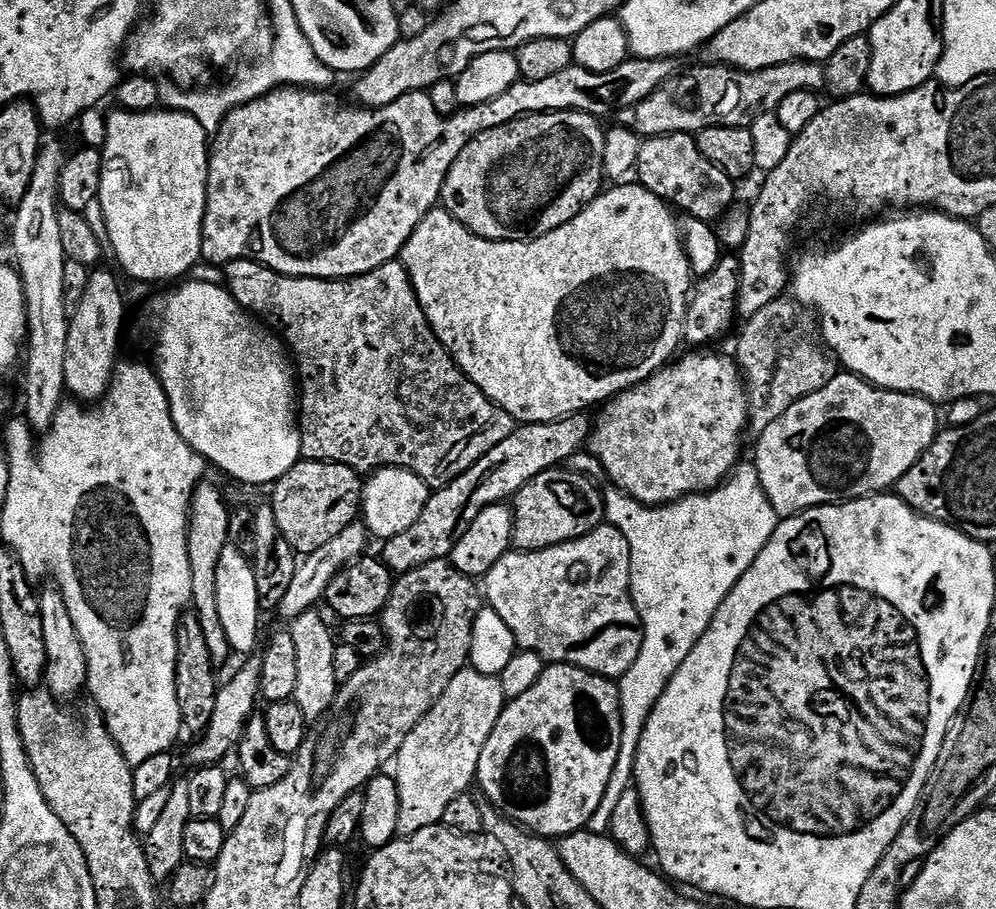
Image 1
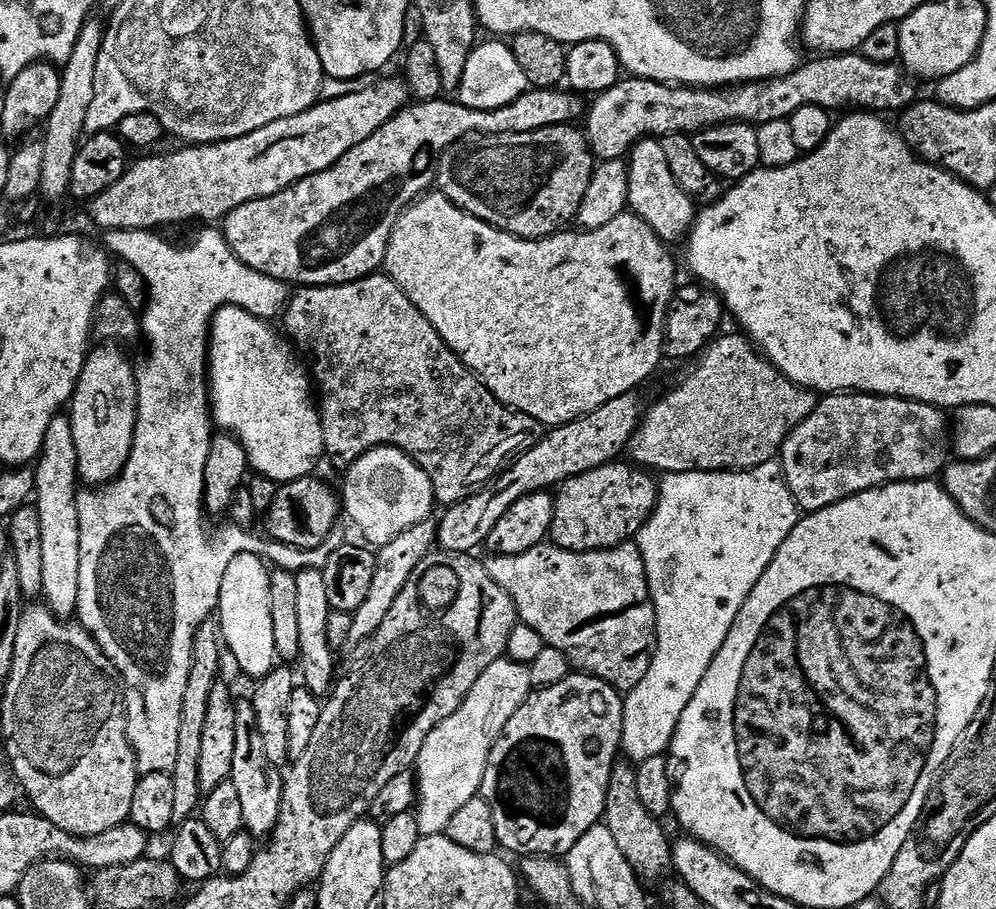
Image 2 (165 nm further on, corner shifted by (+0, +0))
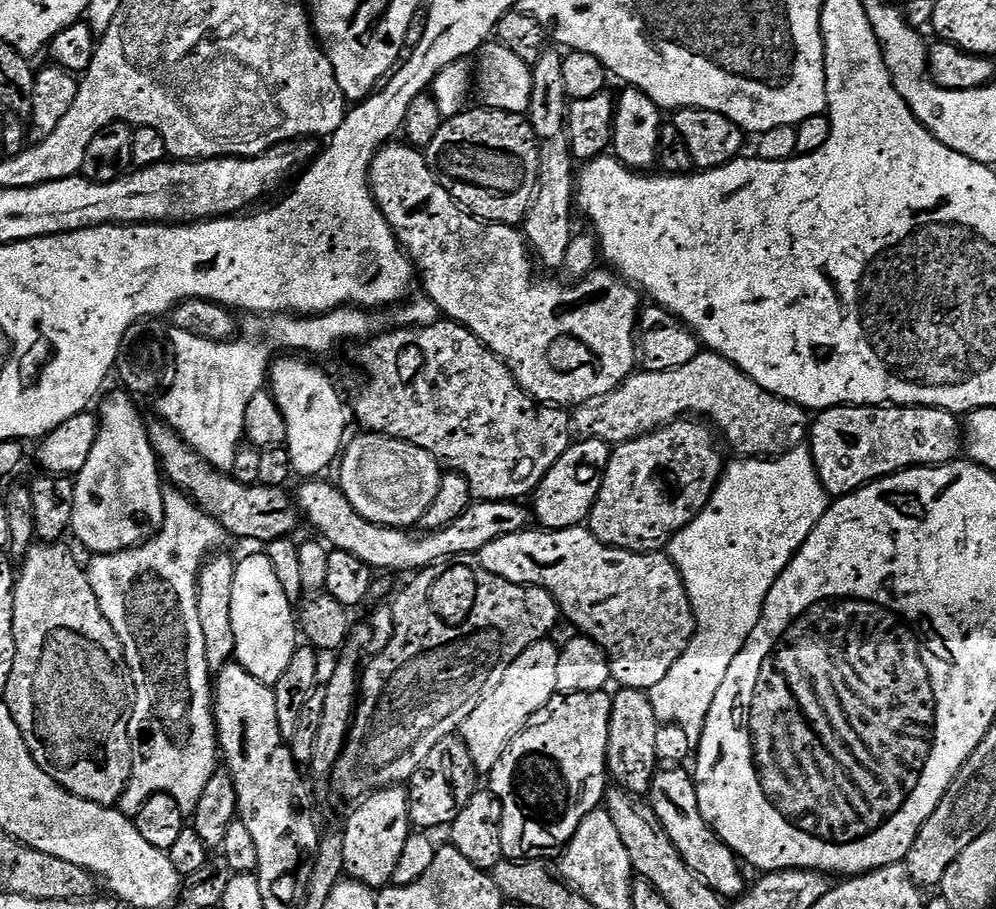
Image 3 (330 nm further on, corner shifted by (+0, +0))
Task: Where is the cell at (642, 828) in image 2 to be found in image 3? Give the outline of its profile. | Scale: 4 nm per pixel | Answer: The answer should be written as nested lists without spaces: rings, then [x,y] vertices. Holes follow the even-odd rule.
[[[625,687],[619,691],[613,695],[609,755],[618,758],[625,789],[633,795],[644,796],[653,789],[654,778],[660,768],[658,740],[662,722],[649,693],[643,689]]]

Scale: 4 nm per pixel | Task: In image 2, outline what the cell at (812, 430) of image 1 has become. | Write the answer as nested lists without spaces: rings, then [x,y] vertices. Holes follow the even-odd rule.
[[[853,391],[825,395],[816,409],[784,439],[778,457],[797,508],[804,514],[817,512],[847,496],[883,488],[885,484],[939,477],[950,460],[950,424],[947,419],[944,421],[944,416],[935,404],[902,400],[898,396],[874,396]]]

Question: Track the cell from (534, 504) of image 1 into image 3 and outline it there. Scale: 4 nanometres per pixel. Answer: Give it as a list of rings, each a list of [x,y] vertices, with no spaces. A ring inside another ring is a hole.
[[[681,418],[673,420],[666,428],[615,445],[598,498],[586,521],[588,531],[611,548],[621,548],[627,552],[656,554],[667,549],[672,539],[707,507],[716,485],[720,483],[722,463],[720,452],[715,448],[716,440],[718,444],[717,433],[707,423],[696,418]]]

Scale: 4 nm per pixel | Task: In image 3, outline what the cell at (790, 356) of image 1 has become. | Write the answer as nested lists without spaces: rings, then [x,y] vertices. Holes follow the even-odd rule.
[[[701,350],[694,358],[694,362],[686,362],[686,366],[678,366],[678,370],[637,371],[615,388],[610,395],[579,405],[574,412],[574,428],[581,437],[604,440],[610,446],[615,446],[636,440],[639,436],[647,435],[648,432],[666,428],[673,420],[691,416],[703,418],[715,425],[723,443],[725,440],[737,452],[735,455],[740,458],[785,456],[786,453],[801,447],[810,436],[810,416],[805,409],[798,404],[783,400],[781,396],[762,390],[762,386],[758,386],[758,382],[751,380],[738,366],[734,366],[717,352],[707,350]]]

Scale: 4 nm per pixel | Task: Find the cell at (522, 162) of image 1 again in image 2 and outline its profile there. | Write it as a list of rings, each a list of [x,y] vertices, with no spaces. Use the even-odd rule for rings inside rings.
[[[572,124],[526,134],[473,134],[442,153],[436,184],[471,216],[523,240],[544,240],[575,221],[597,163],[587,135]]]

